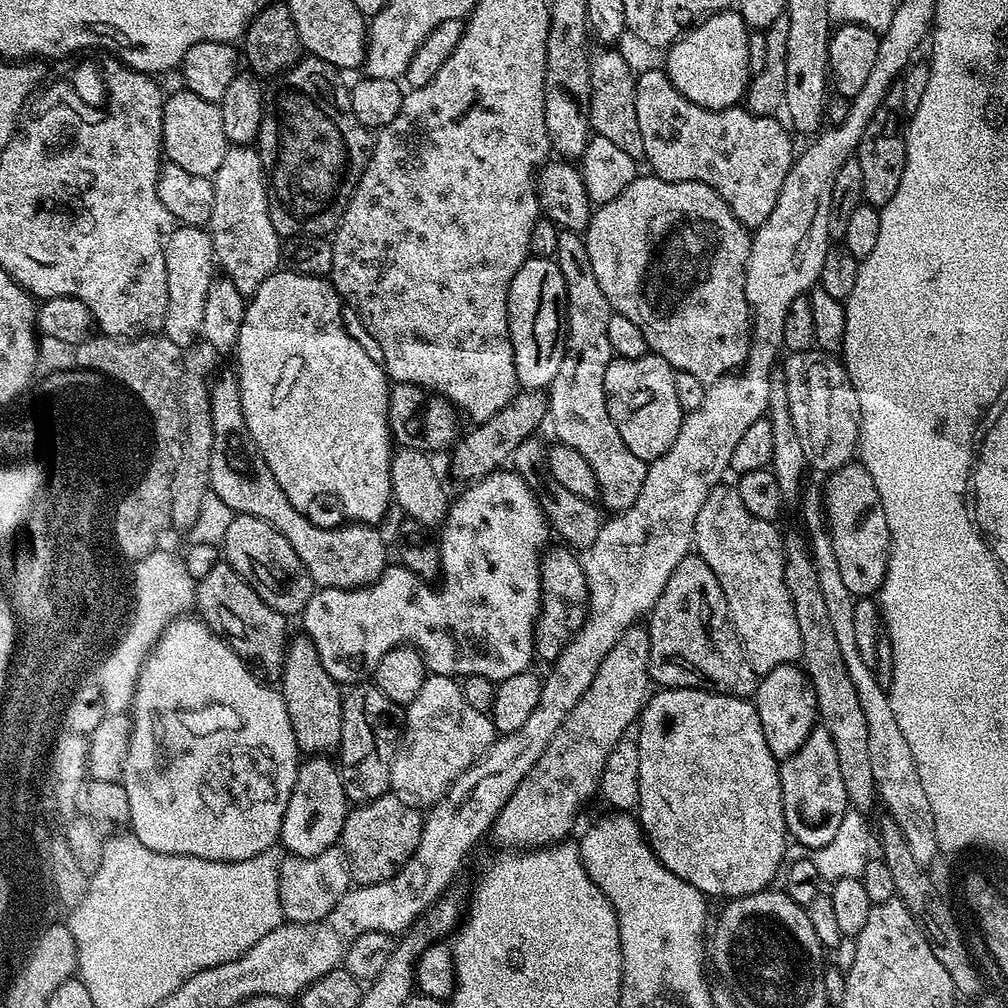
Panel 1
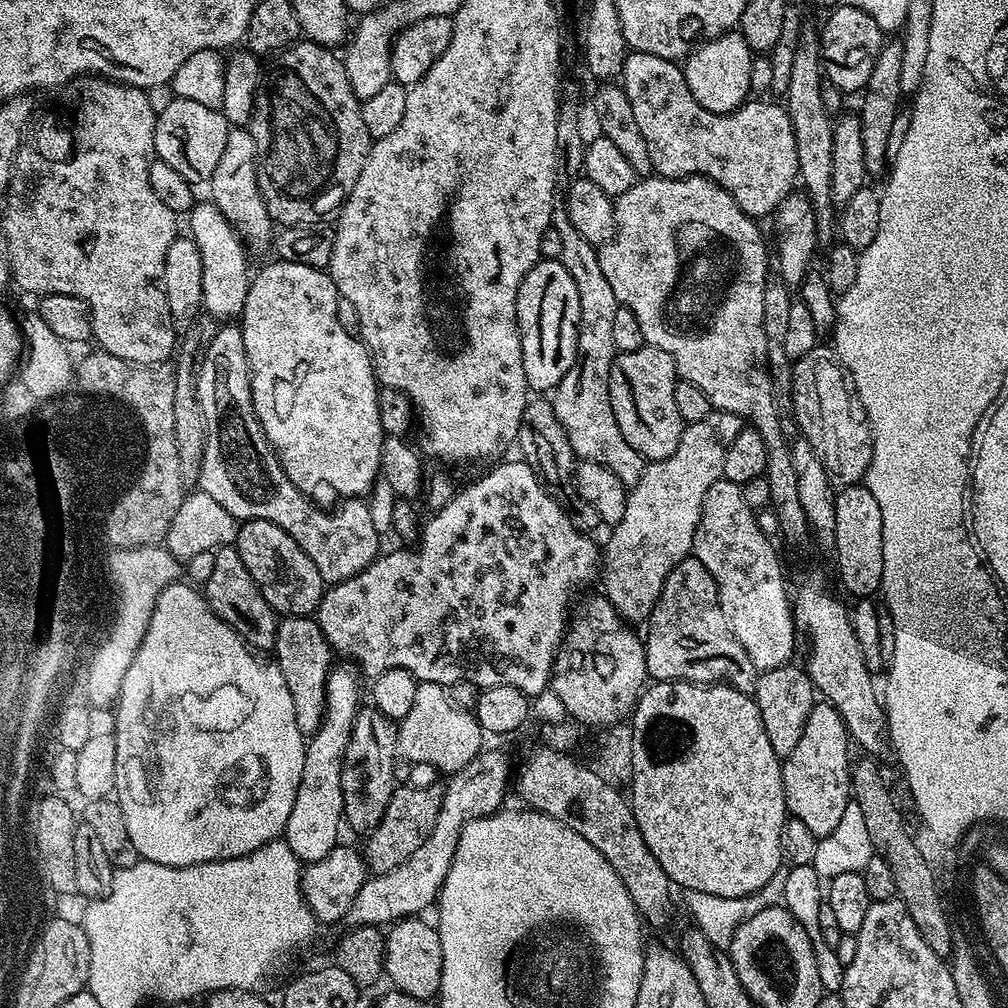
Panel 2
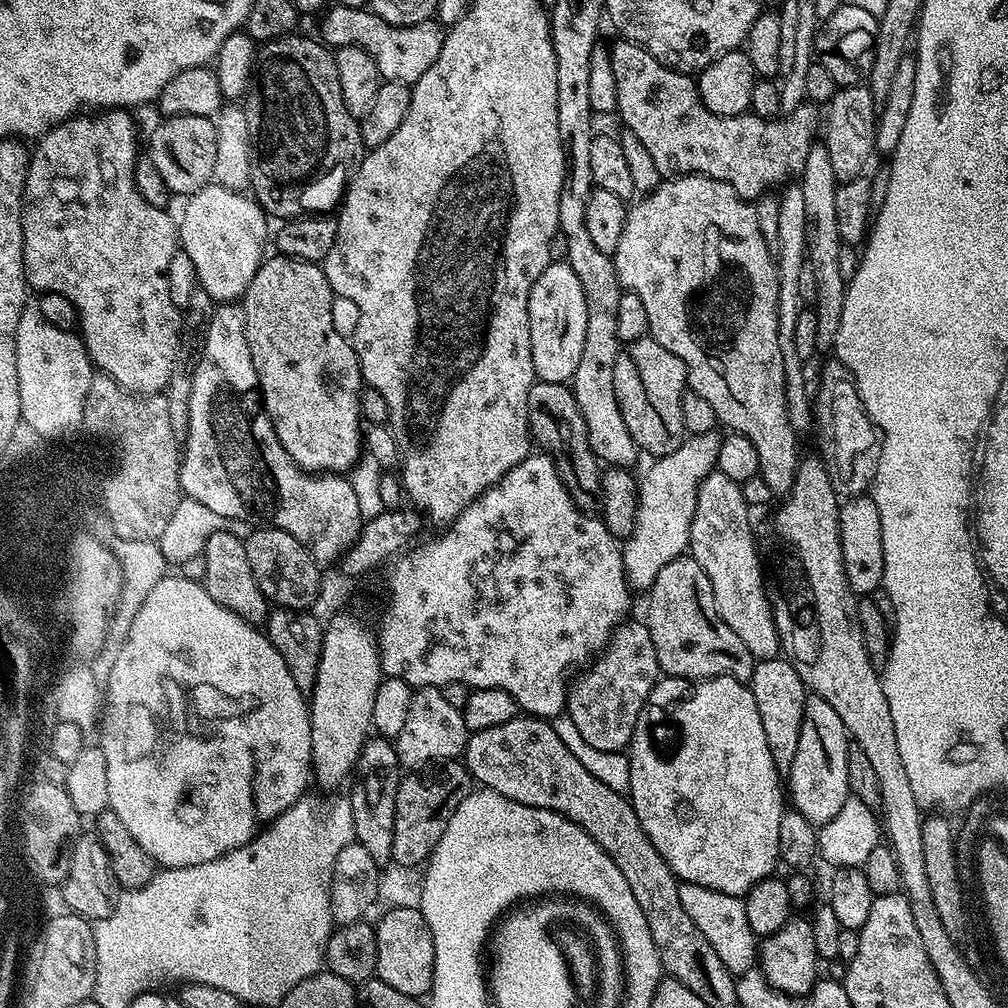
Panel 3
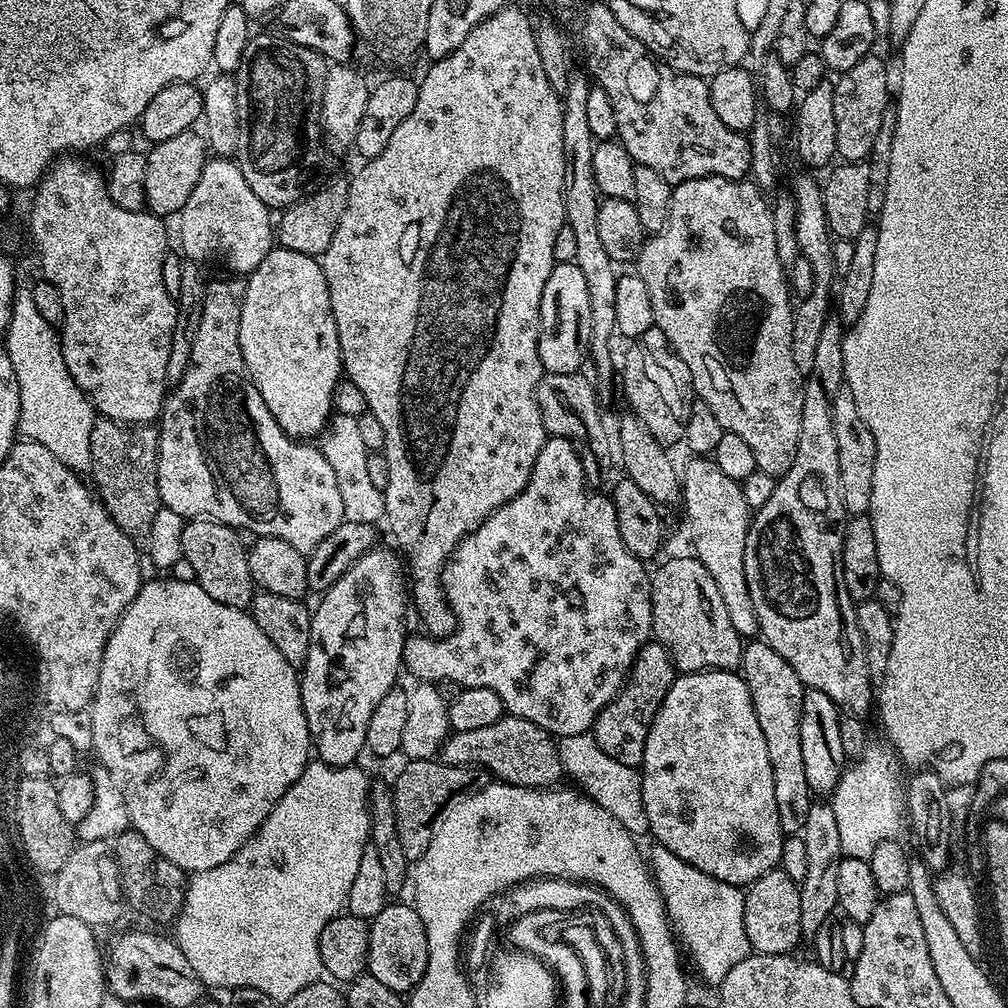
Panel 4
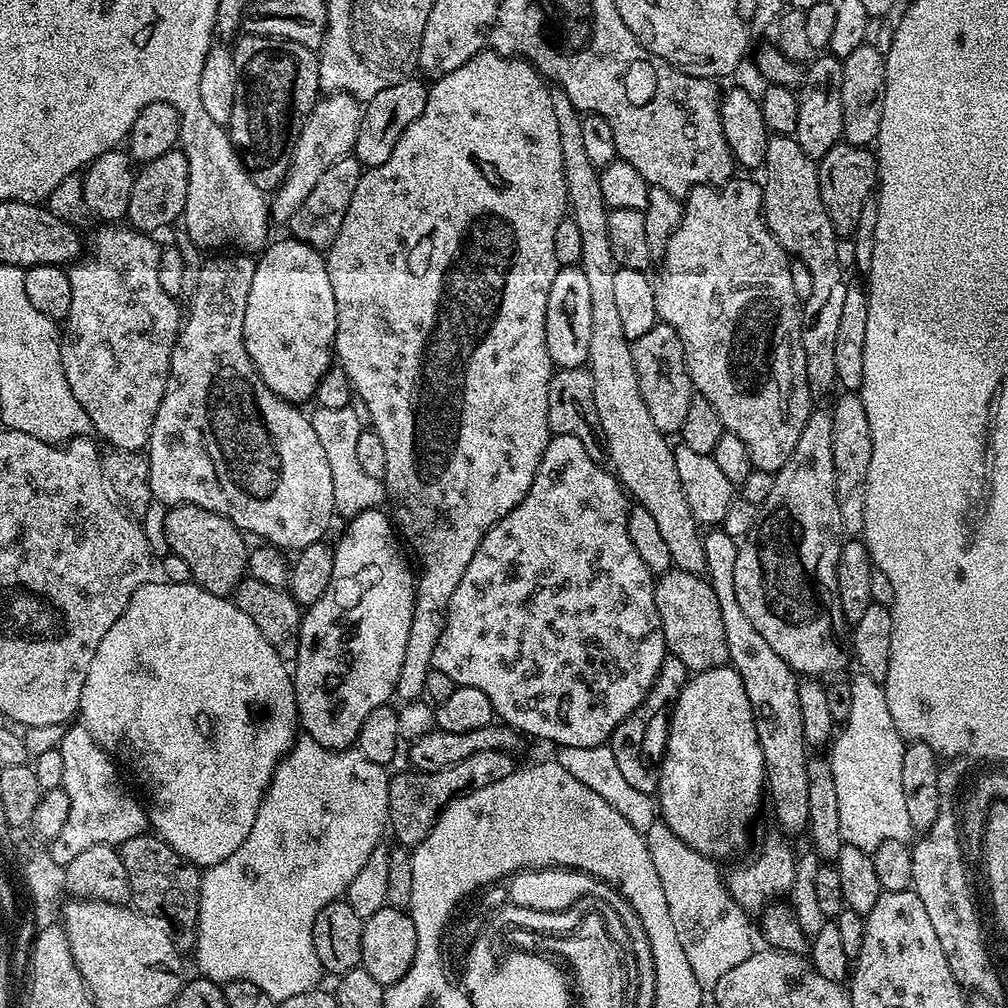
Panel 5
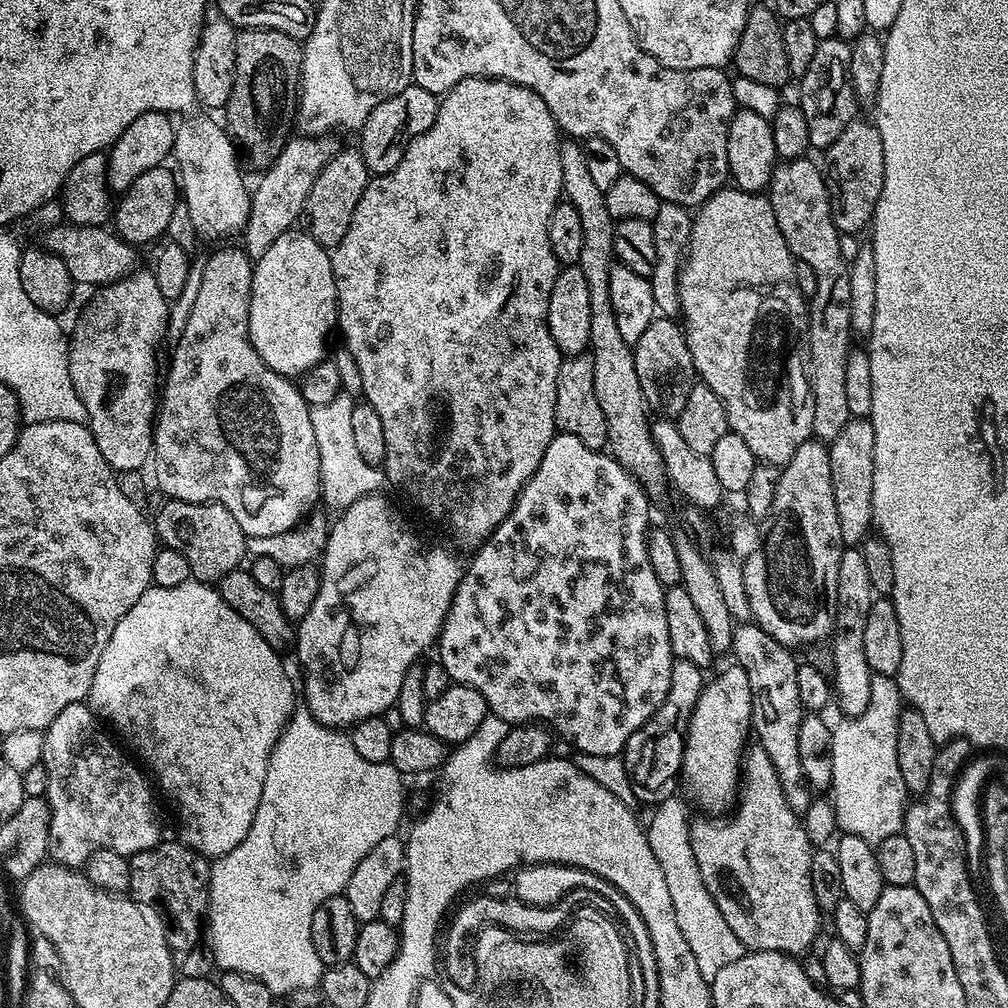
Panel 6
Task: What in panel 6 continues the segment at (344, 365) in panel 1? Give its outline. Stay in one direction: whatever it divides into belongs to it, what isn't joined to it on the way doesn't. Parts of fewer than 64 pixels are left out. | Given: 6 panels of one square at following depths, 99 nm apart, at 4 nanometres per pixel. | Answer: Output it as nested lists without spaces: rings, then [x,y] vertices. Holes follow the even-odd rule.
[[[293,230],[282,234],[254,261],[252,269],[252,297],[248,311],[248,340],[258,350],[262,362],[279,376],[299,378],[309,372],[318,361],[325,359],[324,347],[328,344],[328,335],[337,327],[336,283],[329,249],[323,248],[307,231]]]

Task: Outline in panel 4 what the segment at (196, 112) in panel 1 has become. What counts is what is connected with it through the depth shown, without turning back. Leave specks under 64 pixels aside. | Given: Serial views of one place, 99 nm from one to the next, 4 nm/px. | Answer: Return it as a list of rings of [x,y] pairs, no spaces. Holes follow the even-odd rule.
[[[189,130],[182,134],[174,134],[174,138],[155,141],[147,149],[146,182],[144,183],[144,203],[147,211],[161,217],[178,214],[186,206],[190,194],[194,194],[194,186],[198,186],[198,178],[202,178],[204,165],[210,159],[210,149],[205,137],[199,131]]]

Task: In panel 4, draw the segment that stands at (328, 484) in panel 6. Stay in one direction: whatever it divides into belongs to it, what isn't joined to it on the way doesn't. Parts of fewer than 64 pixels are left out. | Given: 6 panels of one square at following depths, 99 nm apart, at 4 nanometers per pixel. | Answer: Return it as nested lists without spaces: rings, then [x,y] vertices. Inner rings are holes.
[[[333,415],[328,421],[328,427],[323,433],[322,451],[326,462],[334,470],[334,478],[338,481],[338,494],[342,494],[342,510],[345,521],[362,522],[375,525],[385,519],[384,489],[372,485],[369,479],[367,458],[369,455],[366,442],[362,442],[358,422],[355,416]]]

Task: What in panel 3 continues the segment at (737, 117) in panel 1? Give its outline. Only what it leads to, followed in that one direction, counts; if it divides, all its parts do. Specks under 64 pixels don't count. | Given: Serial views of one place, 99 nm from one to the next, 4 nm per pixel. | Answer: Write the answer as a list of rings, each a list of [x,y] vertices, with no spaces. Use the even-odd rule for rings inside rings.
[[[627,38],[617,41],[610,48],[614,82],[618,82],[616,112],[624,119],[623,127],[638,134],[638,142],[642,142],[642,146],[646,146],[646,151],[650,153],[650,158],[654,158],[661,177],[675,178],[693,174],[709,176],[726,182],[742,199],[755,202],[765,193],[771,193],[776,188],[775,184],[783,185],[788,180],[787,176],[803,171],[806,154],[814,144],[812,136],[816,128],[815,109],[800,107],[787,118],[777,119],[762,118],[748,112],[741,116],[719,116],[704,105],[697,81],[691,75],[662,64],[646,49]]]

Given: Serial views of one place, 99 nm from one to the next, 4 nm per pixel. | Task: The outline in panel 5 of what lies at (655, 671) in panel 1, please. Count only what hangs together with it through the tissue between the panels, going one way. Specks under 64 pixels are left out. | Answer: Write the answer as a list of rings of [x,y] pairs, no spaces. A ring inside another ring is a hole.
[[[675,566],[669,568],[656,580],[654,602],[658,606],[658,618],[662,618],[664,647],[685,664],[689,673],[723,668],[728,664],[722,610],[712,585],[703,575],[695,576]]]

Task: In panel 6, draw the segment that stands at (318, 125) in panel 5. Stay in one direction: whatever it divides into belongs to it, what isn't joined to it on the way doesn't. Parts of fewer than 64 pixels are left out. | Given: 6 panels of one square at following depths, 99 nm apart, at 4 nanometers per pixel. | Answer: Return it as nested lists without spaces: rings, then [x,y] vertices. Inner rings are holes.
[[[297,138],[289,139],[278,158],[263,173],[264,176],[257,182],[256,188],[251,189],[252,205],[248,221],[242,233],[242,247],[253,261],[262,258],[266,250],[282,234],[293,231],[292,224],[304,215],[304,203],[310,194],[310,186],[314,186],[314,178],[326,166],[326,162],[334,155],[331,139],[328,138]]]

